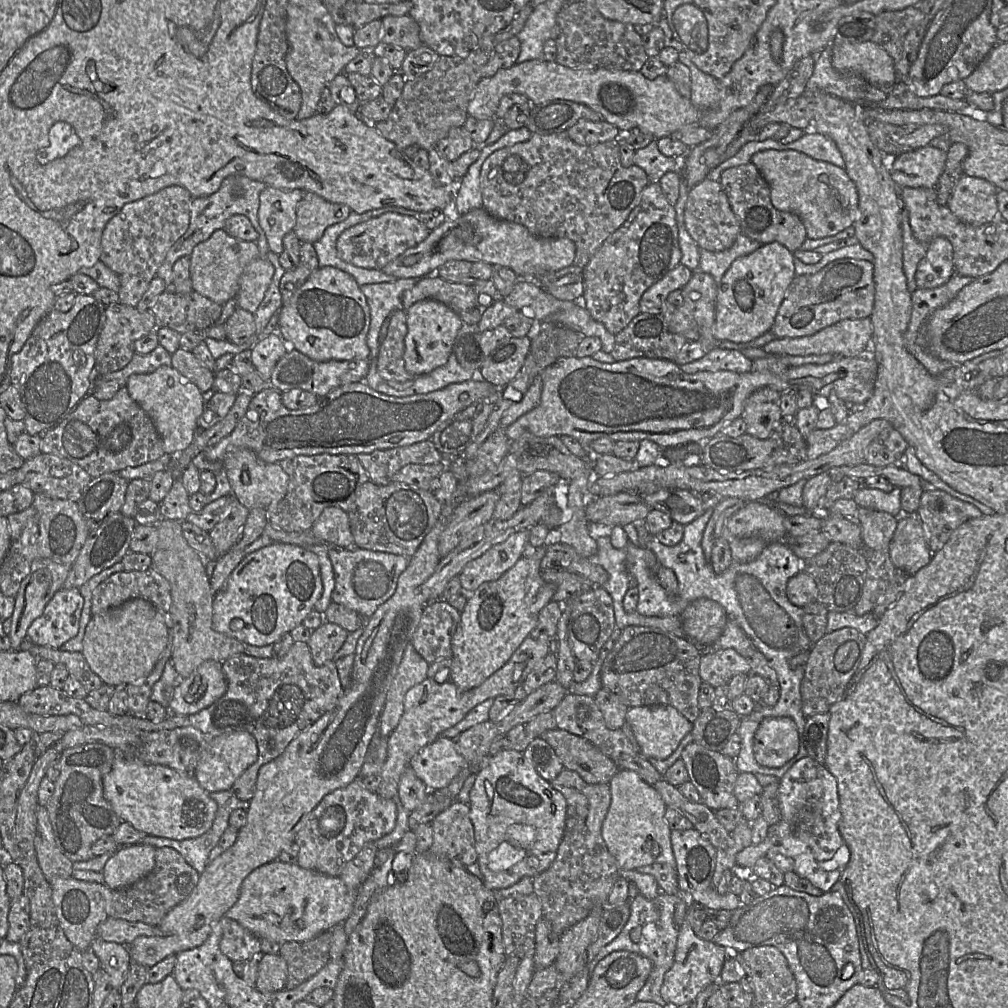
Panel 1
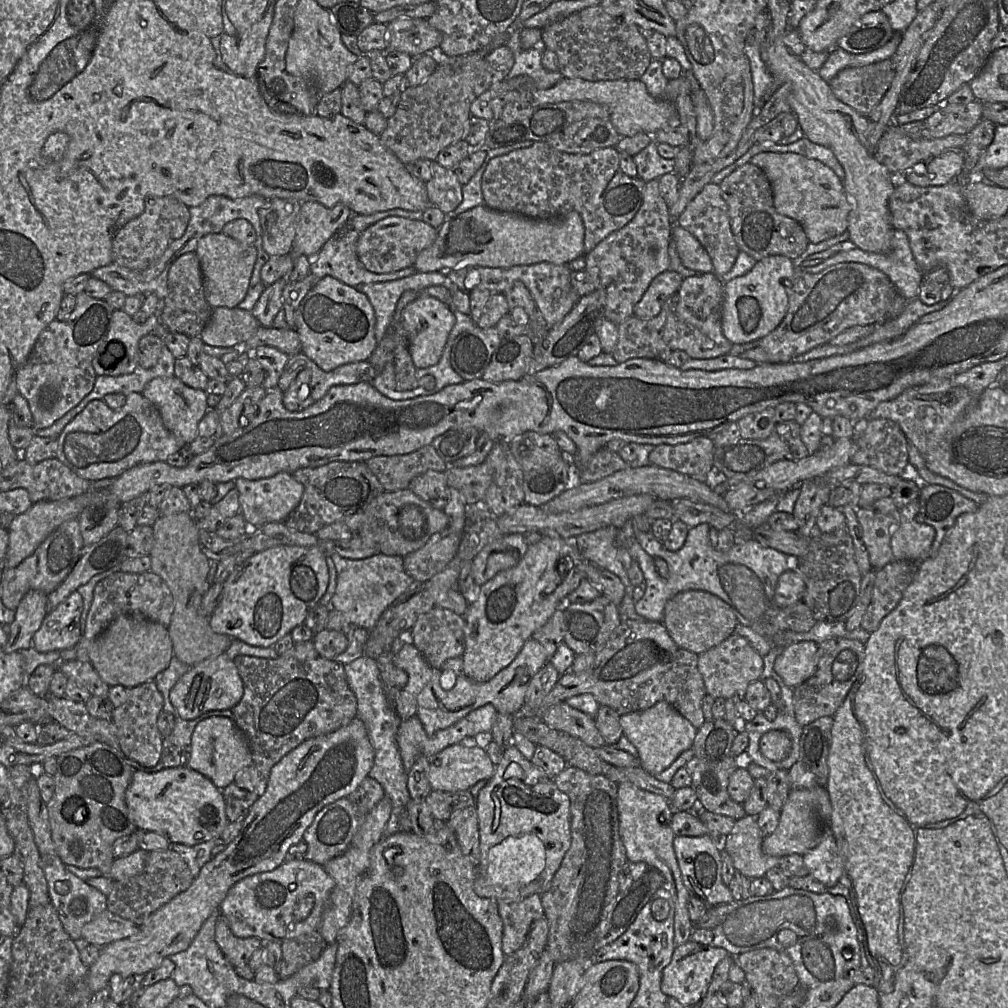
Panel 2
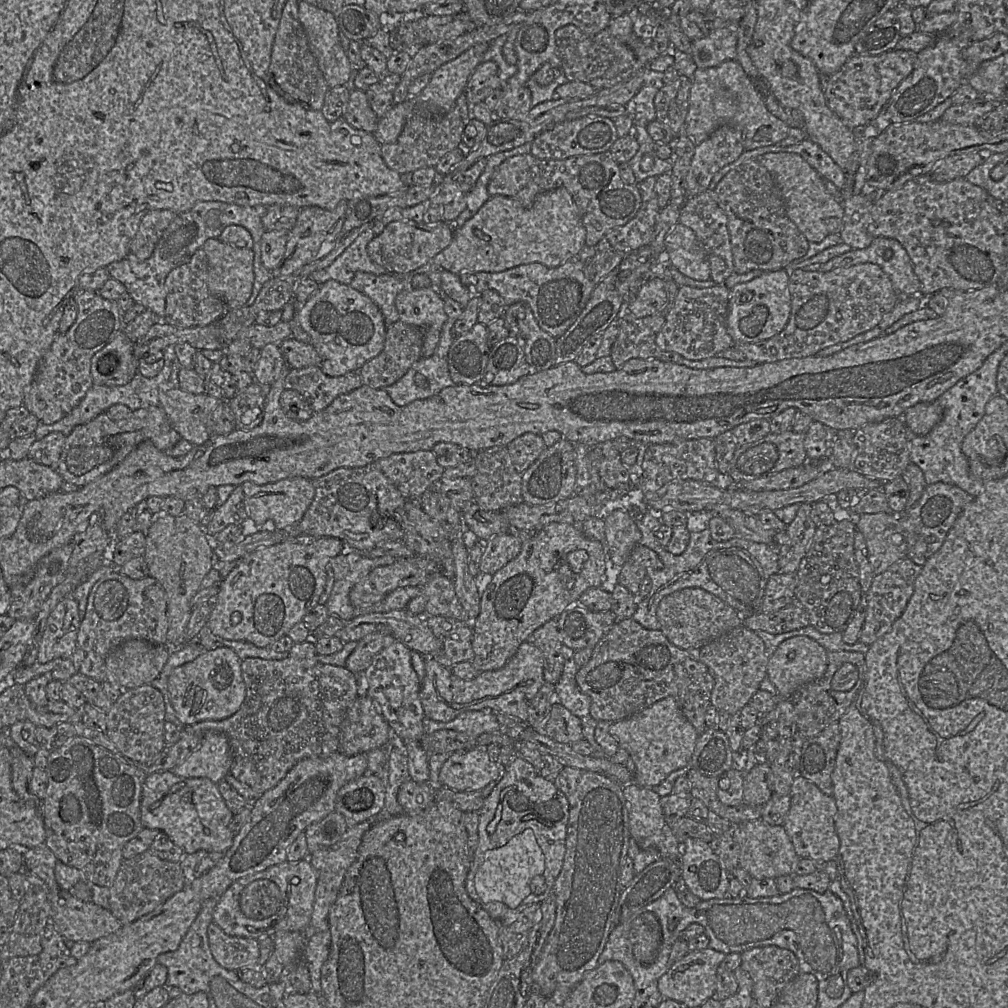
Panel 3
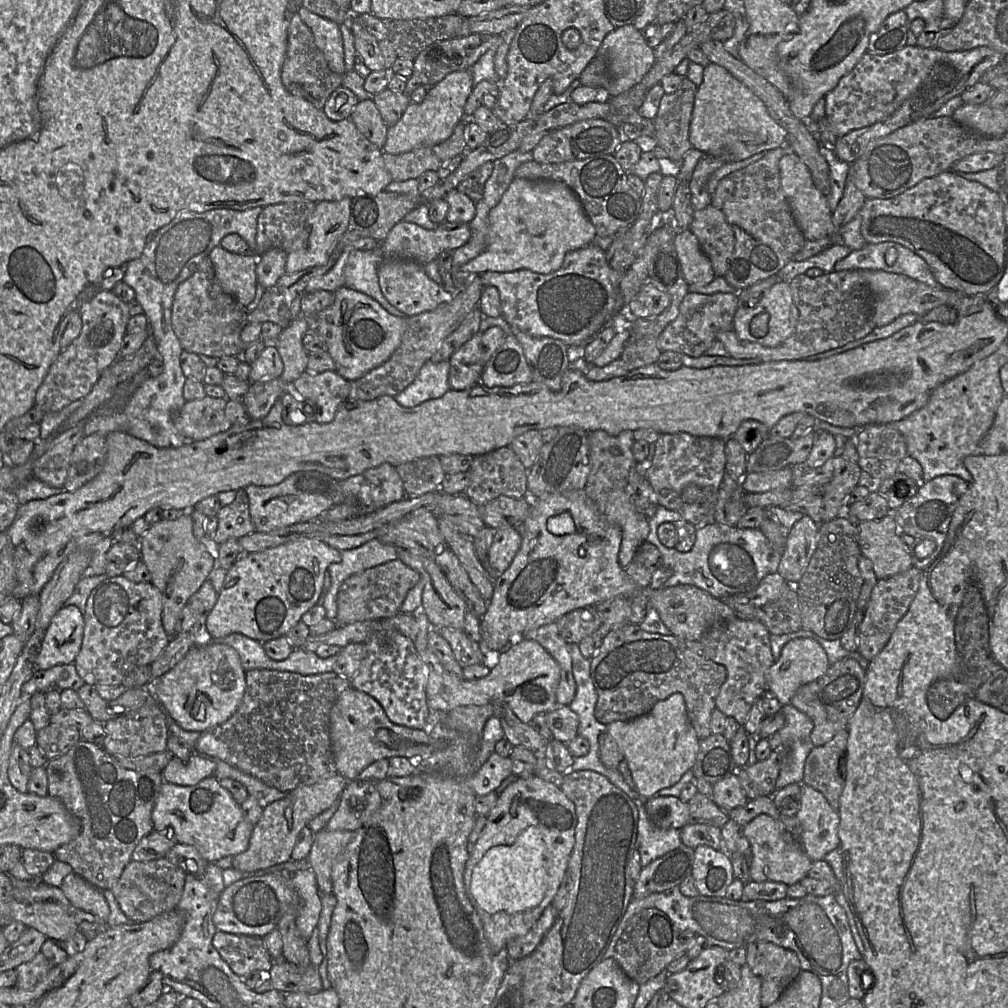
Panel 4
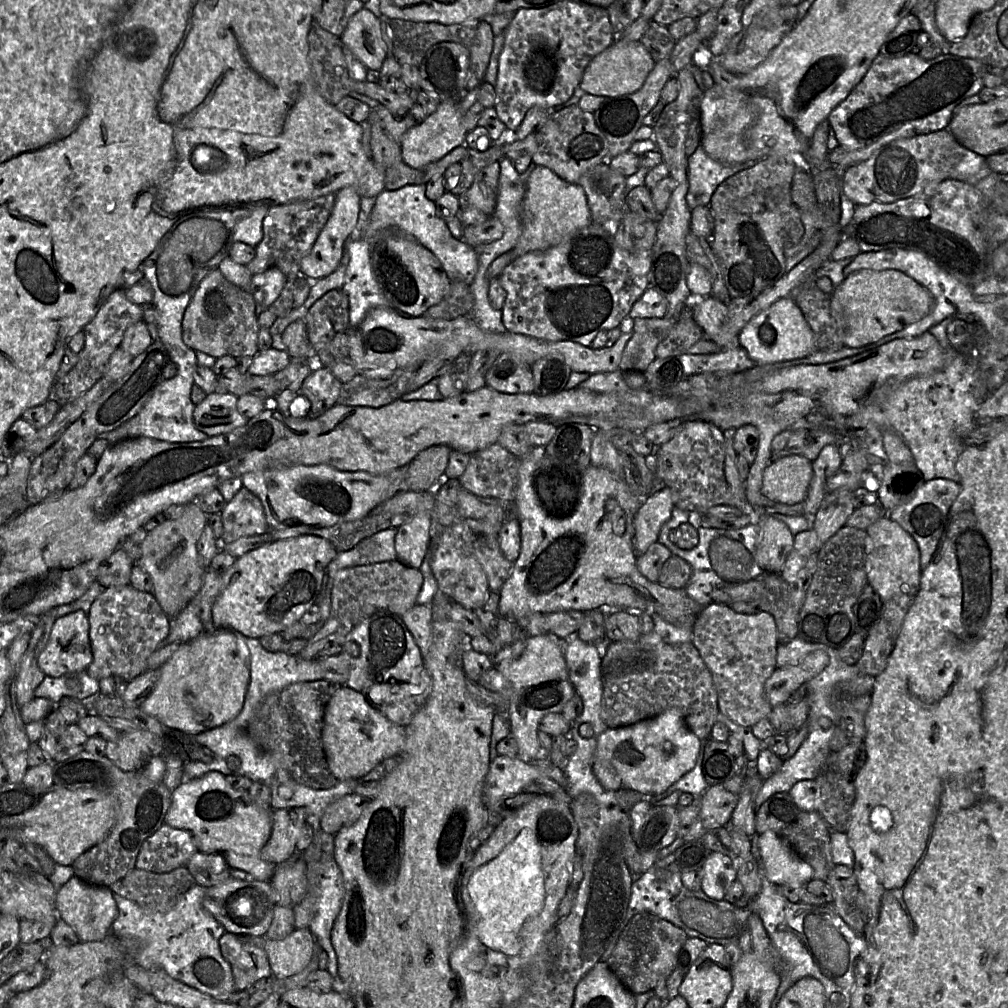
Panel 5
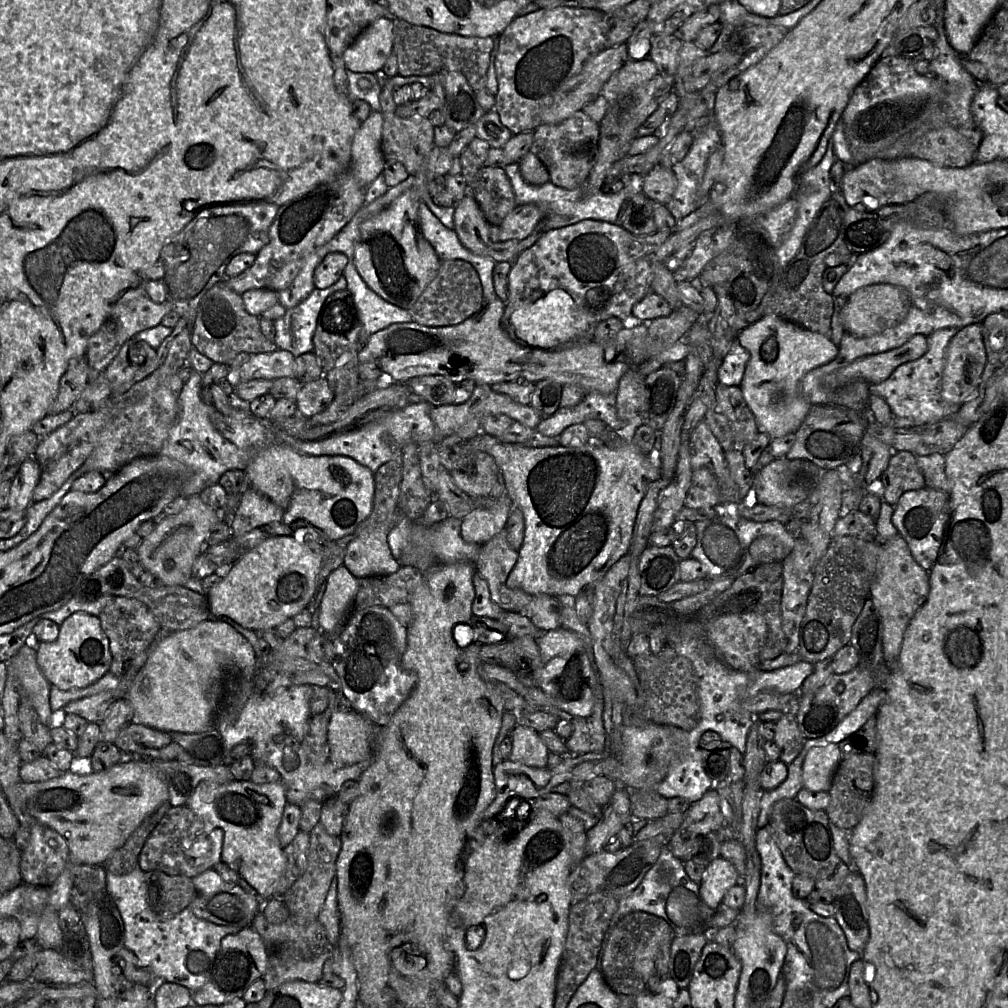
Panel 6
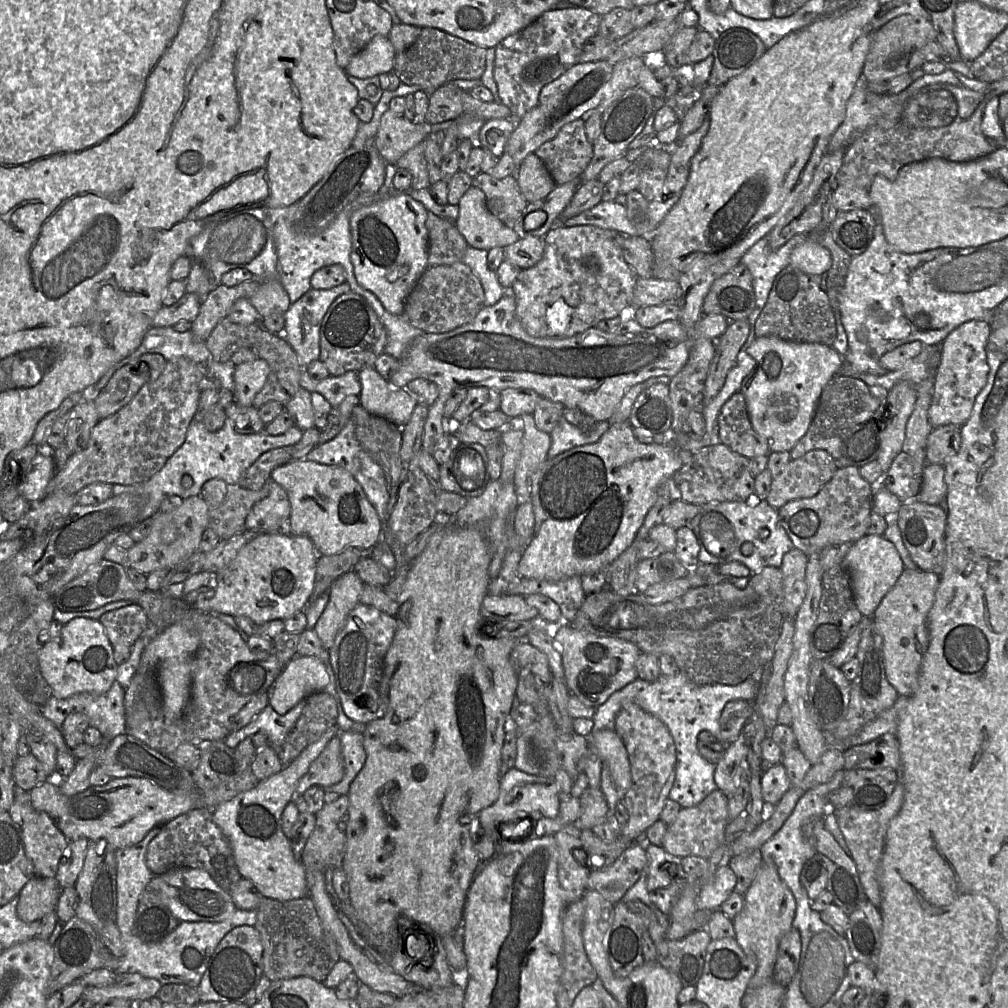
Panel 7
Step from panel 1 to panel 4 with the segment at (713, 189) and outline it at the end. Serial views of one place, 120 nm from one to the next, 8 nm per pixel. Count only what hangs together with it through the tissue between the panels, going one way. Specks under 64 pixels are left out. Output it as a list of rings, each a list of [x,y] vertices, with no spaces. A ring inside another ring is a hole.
[[[712,204],[695,210],[690,230],[710,259],[715,276],[724,276],[733,259],[735,246],[734,232],[724,213]]]

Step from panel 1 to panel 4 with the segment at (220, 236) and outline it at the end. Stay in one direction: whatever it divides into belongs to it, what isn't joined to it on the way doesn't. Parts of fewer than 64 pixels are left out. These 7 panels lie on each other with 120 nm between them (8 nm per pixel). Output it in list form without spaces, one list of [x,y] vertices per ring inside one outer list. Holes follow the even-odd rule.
[[[221,245],[213,248],[209,257],[215,270],[209,295],[213,298],[226,293],[243,306],[250,304],[256,295],[258,259],[254,255],[245,256],[230,252]]]

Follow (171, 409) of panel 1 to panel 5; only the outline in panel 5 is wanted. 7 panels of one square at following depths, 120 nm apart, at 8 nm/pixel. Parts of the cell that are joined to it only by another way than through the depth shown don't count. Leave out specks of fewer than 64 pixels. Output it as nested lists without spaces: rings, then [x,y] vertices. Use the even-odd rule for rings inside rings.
[[[212,393],[195,405],[193,421],[195,427],[209,437],[227,434],[244,426],[249,419],[237,410],[238,397],[227,393]]]

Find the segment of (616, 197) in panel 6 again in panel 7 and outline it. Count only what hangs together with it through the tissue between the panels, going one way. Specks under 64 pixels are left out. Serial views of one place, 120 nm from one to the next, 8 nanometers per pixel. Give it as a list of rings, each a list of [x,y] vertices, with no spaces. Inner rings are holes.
[[[601,201],[593,208],[565,220],[563,226],[597,226],[619,234],[638,236],[638,231],[627,217],[625,206],[615,201]]]

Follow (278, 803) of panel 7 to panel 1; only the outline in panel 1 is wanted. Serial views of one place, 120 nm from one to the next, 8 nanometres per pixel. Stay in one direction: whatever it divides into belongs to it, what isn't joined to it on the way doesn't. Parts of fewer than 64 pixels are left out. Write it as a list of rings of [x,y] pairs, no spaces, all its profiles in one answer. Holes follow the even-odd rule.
[[[118,755],[111,771],[103,778],[103,793],[122,821],[150,836],[174,840],[197,838],[209,831],[215,820],[218,805],[197,781],[195,776],[181,773],[161,764],[145,764],[127,760]]]

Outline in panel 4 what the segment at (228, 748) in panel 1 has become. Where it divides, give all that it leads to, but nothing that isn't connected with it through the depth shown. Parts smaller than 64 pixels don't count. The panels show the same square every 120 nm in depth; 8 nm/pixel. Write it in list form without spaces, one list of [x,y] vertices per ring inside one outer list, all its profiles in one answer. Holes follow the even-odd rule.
[[[194,752],[184,761],[174,757],[161,772],[165,782],[181,786],[193,786],[203,779],[214,776],[214,759]]]

